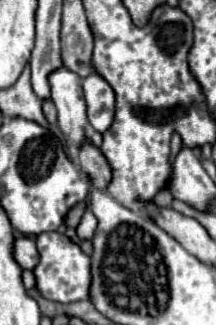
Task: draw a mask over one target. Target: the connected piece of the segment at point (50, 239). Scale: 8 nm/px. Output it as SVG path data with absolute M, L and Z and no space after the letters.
M57 231L41 233L37 235L37 249L39 249L39 265L33 269L35 279L37 279L37 289L45 299L51 301L61 301L61 303L71 303L71 301L81 301L89 299L89 261L79 245L75 245L67 235L61 235Z

